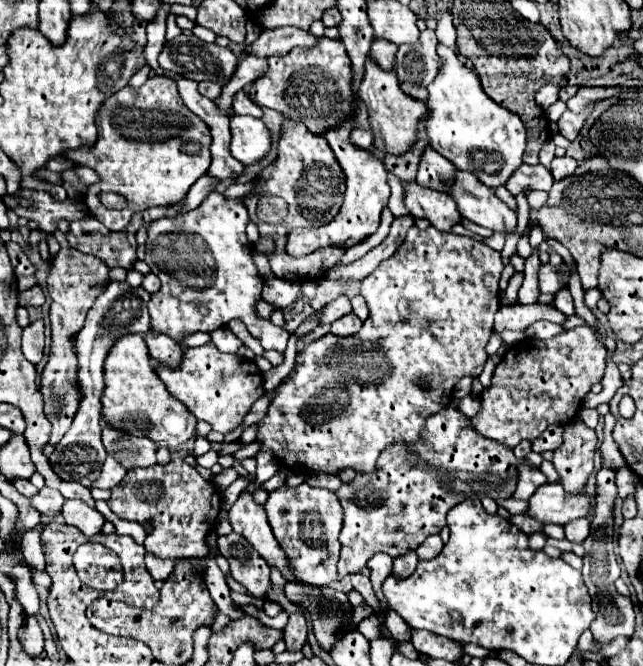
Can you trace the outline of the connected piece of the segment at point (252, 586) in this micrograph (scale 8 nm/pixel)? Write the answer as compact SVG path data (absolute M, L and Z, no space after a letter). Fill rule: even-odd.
M240 535L218 537L218 549L230 563L232 577L254 597L264 597L270 587L270 567Z

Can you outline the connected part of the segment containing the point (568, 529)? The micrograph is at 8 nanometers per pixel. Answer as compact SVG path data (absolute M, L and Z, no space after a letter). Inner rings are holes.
M574 519L568 525L564 525L564 533L568 541L574 543L582 543L584 537L588 537L590 533L590 519Z

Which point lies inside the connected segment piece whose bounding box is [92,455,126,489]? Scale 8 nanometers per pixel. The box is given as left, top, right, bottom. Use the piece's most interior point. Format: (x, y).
(112, 472)

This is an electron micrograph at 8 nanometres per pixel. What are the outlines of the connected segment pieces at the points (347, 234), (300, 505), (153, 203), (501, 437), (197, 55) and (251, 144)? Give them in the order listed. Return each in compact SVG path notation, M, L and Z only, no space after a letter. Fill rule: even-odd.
M352 117L348 121L344 121L340 127L326 131L326 141L330 145L330 149L334 151L344 175L346 175L346 193L344 193L344 203L340 207L340 213L336 215L336 219L332 219L328 225L322 225L320 229L294 229L288 235L288 243L286 243L286 251L294 257L300 255L308 255L320 247L352 247L362 243L366 237L370 237L378 225L380 225L380 215L382 209L388 205L390 199L390 187L386 181L386 167L380 159L376 159L370 151L358 149L350 143L350 131L352 131Z
M302 483L294 489L282 487L270 493L264 509L276 541L290 557L294 575L310 585L322 587L334 583L340 555L338 533L342 529L342 507L338 497L328 489L314 489L308 483Z
M152 77L138 89L124 87L118 93L114 93L110 99L104 101L104 105L98 111L98 127L100 127L100 137L98 137L96 145L92 145L92 149L68 151L66 157L74 159L78 165L92 167L100 175L100 183L88 187L84 203L88 205L90 213L96 219L100 219L100 223L104 223L112 231L124 229L130 223L130 219L136 211L142 211L142 209L148 209L148 207L158 207L158 205L176 205L176 203L180 203L186 197L188 189L210 167L210 143L212 143L210 129L198 115L194 115L182 103L182 99L178 95L178 89L176 89L176 83L168 77ZM154 111L176 113L176 115L152 115ZM102 191L120 193L122 197L126 197L128 207L122 209L122 211L106 209L100 203L100 193Z
M588 325L546 341L526 339L512 345L494 371L492 387L482 393L482 411L470 419L472 427L488 439L516 447L524 439L534 441L548 425L566 425L576 417L590 387L602 381L606 357L606 345L596 339Z
M182 33L176 41L164 43L158 61L166 71L174 71L188 79L194 79L194 69L236 69L238 65L238 57L230 47L204 43L192 33Z
M236 115L230 121L232 143L230 153L242 165L252 165L262 161L270 151L270 129L262 123L262 119Z

